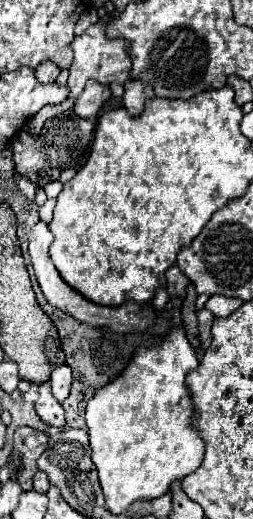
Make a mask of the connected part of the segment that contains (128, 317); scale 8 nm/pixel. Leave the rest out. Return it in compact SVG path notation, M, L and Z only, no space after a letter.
M37 222L35 228L31 230L31 238L29 238L29 254L31 254L31 262L33 262L33 268L35 268L35 276L37 276L37 282L47 298L47 302L55 308L61 308L65 314L73 316L75 320L81 320L85 324L93 324L93 328L113 328L113 332L119 332L119 334L127 334L127 332L145 332L151 324L155 324L157 320L157 314L155 314L155 308L153 306L137 306L133 302L127 302L123 306L115 306L115 308L109 308L109 306L101 306L101 304L93 304L89 302L87 298L83 298L77 290L73 290L57 272L53 260L51 260L51 254L49 254L49 246L53 242L53 234L49 232L47 224L43 222Z

